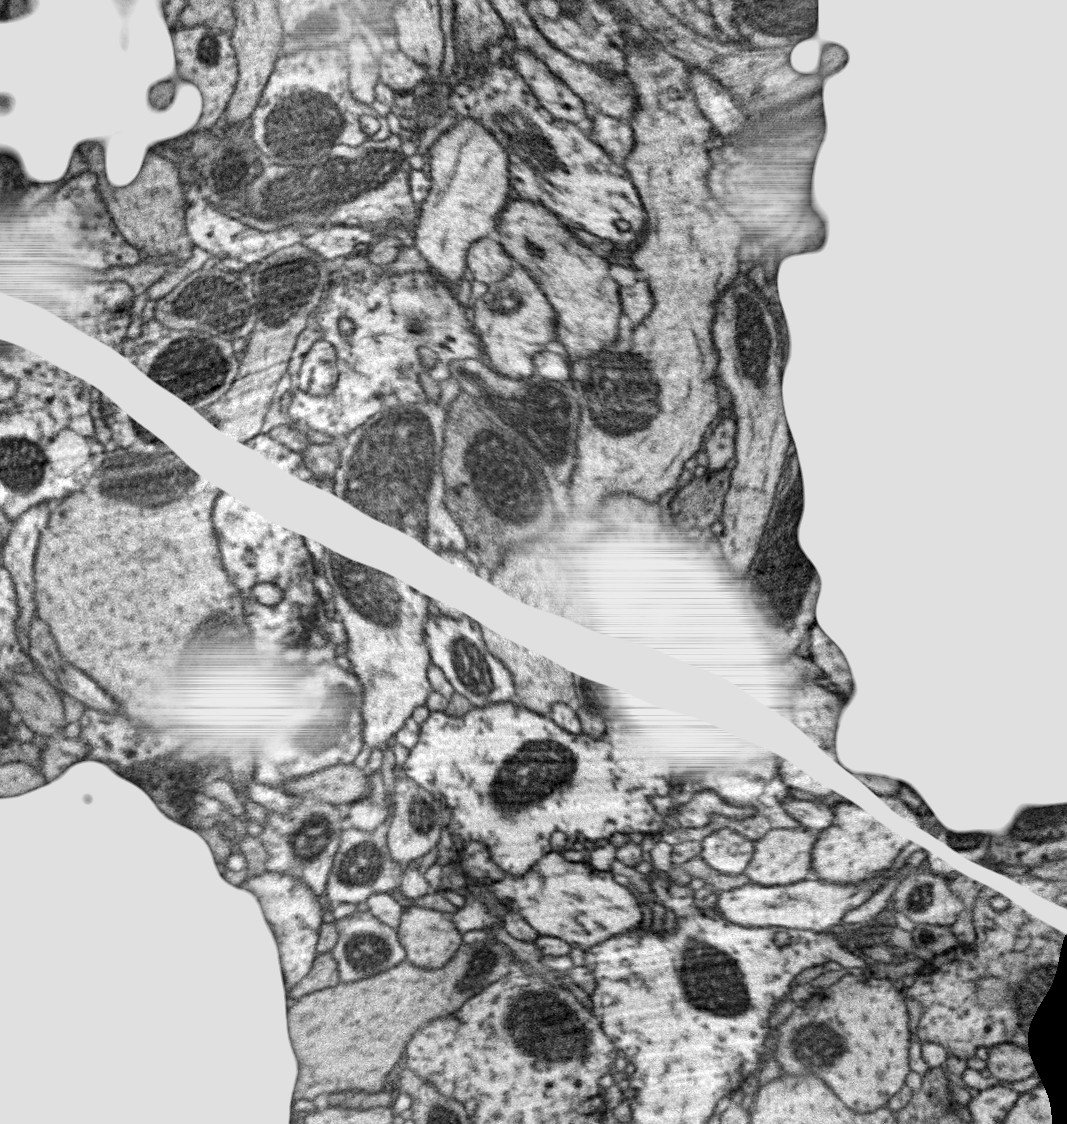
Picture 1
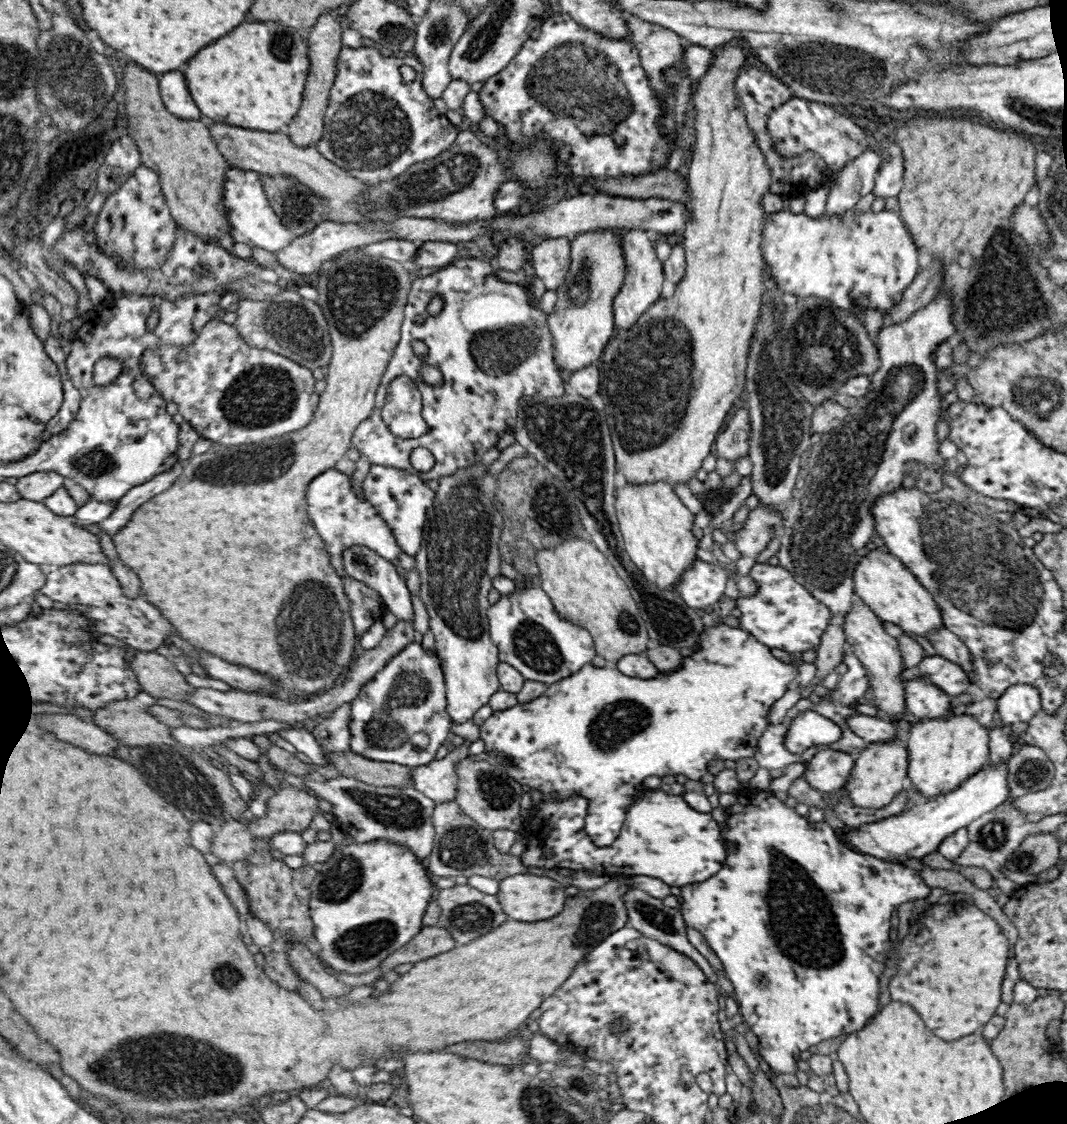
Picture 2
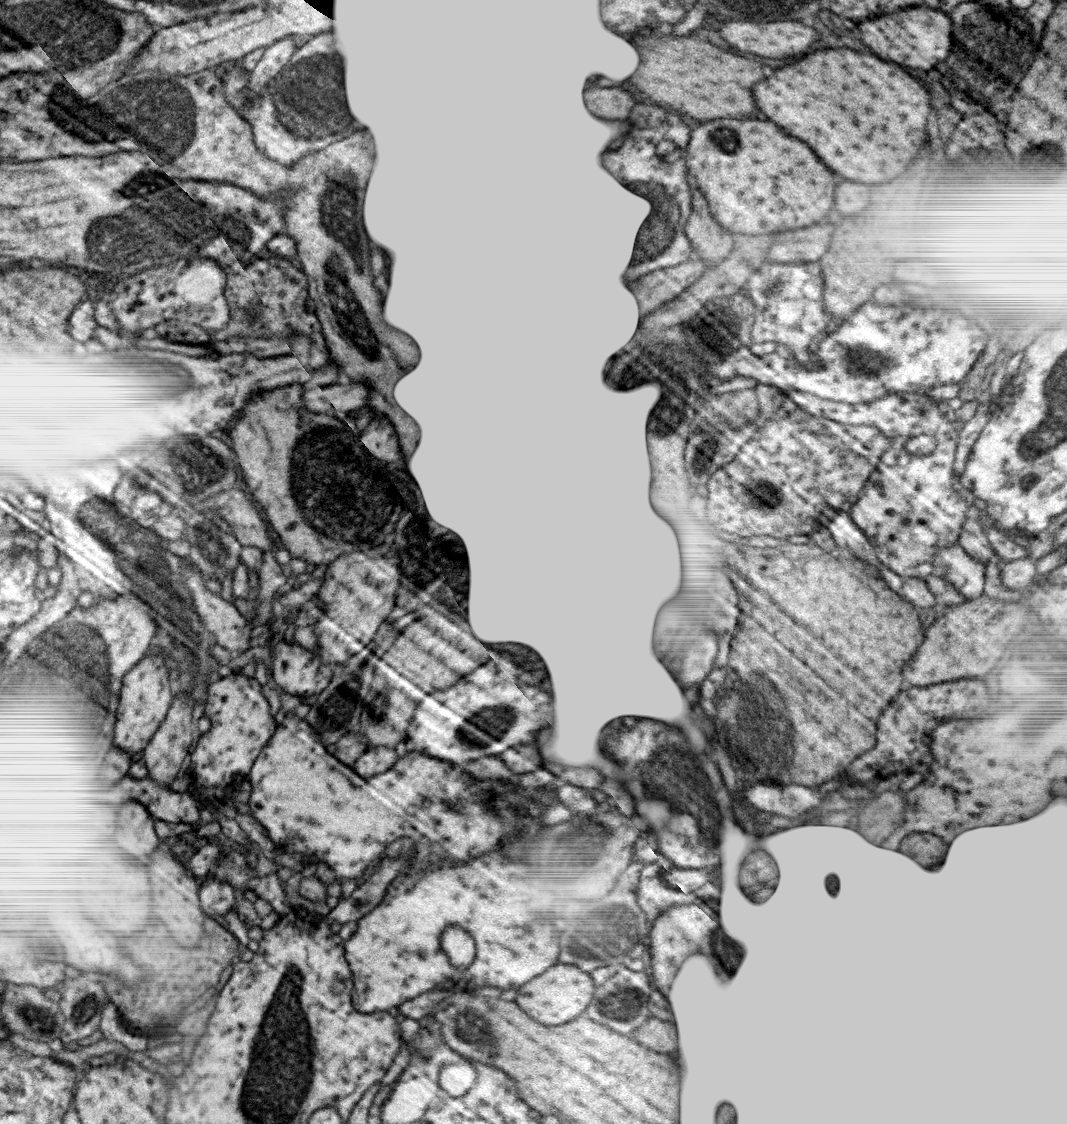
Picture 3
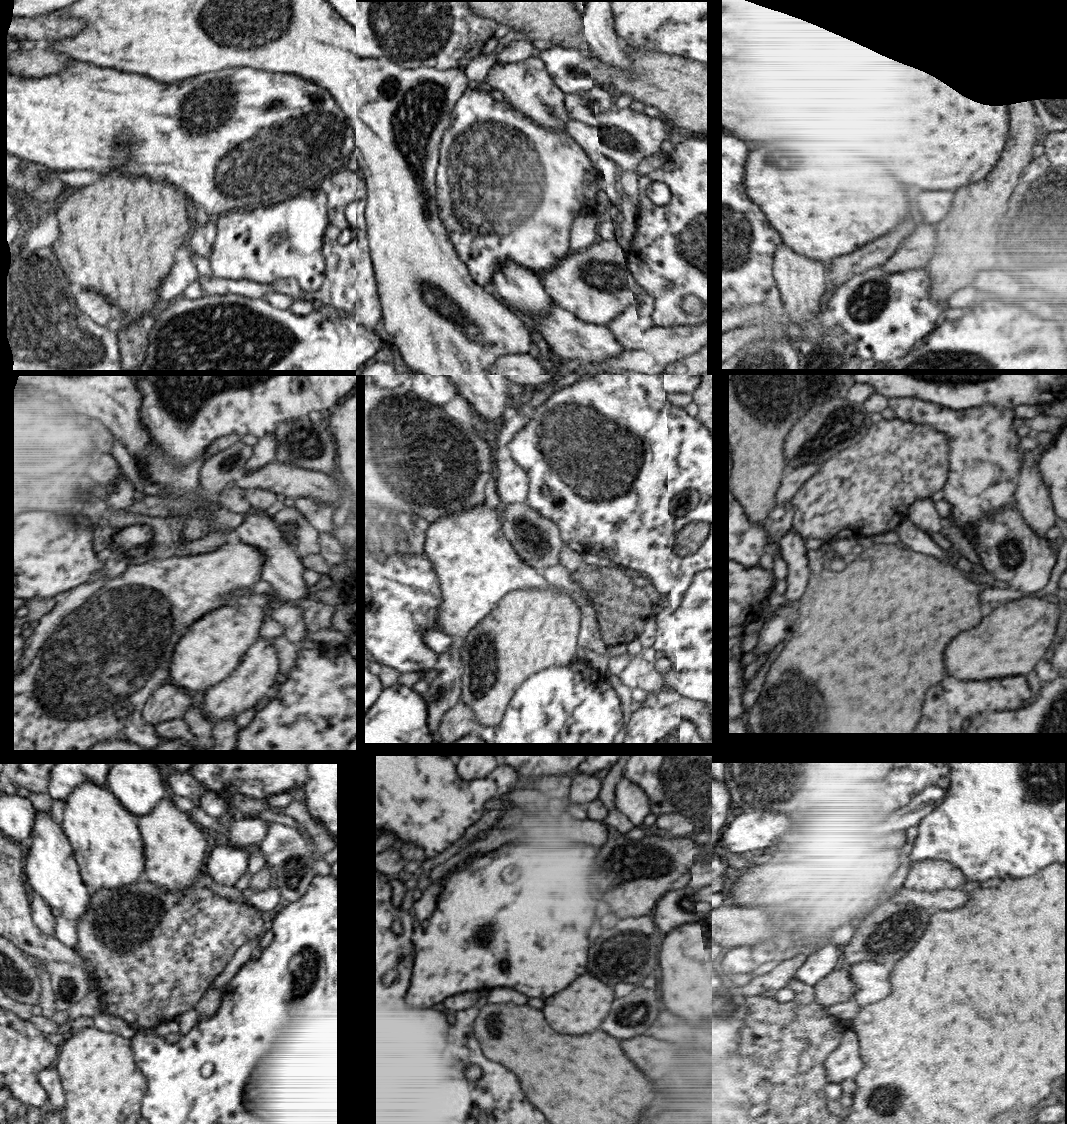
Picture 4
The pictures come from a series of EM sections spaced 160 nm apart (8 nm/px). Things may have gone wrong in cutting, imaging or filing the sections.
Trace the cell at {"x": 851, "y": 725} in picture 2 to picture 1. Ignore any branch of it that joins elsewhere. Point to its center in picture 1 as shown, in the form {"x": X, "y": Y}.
{"x": 812, "y": 815}

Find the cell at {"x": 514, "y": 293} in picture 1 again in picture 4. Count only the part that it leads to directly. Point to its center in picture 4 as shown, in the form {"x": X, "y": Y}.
{"x": 393, "y": 122}

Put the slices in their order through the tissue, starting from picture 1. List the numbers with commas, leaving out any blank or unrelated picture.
1, 2, 3, 4

